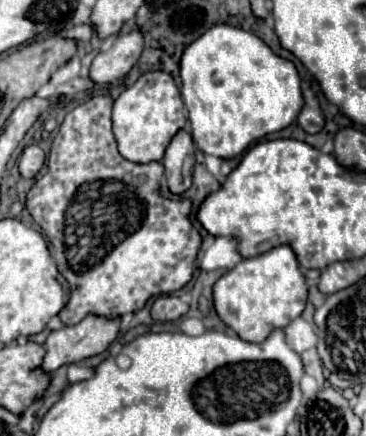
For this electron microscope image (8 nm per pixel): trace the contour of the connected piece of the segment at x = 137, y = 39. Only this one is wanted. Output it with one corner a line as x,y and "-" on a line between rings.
130,25
126,33
118,33
112,39
110,49
96,55
90,67
90,77
94,83
112,83
124,79
128,71
136,65
144,49
144,35
138,25

